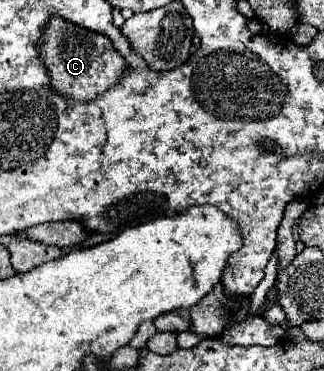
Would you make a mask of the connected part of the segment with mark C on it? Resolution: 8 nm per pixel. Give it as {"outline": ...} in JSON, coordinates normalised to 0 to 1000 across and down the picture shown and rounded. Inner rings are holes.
{"outline":[[[157,51],[157,62],[139,78],[139,100],[127,111],[120,137],[127,159],[151,186],[157,229],[170,235],[170,245],[244,272],[318,256],[324,240],[336,240],[380,208],[386,159],[349,132],[330,100],[269,84],[256,73],[231,73],[225,62],[194,51]]]}

